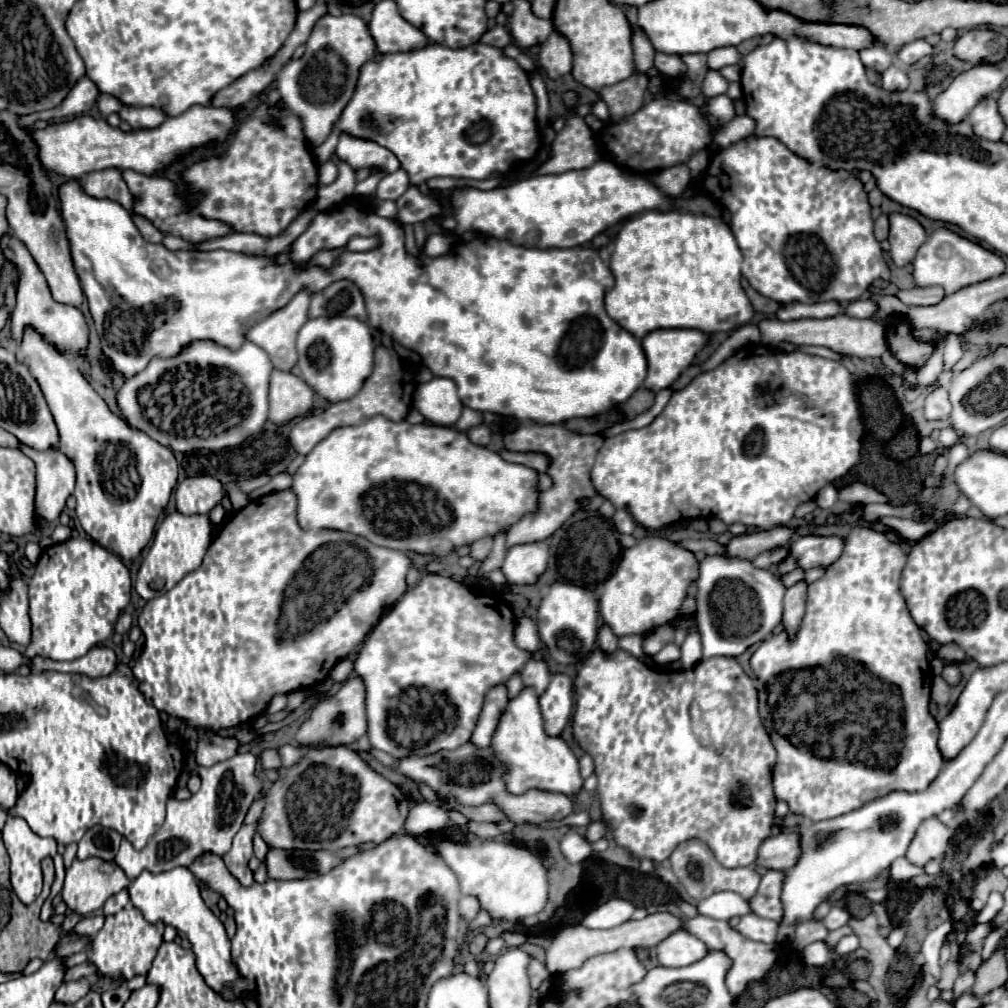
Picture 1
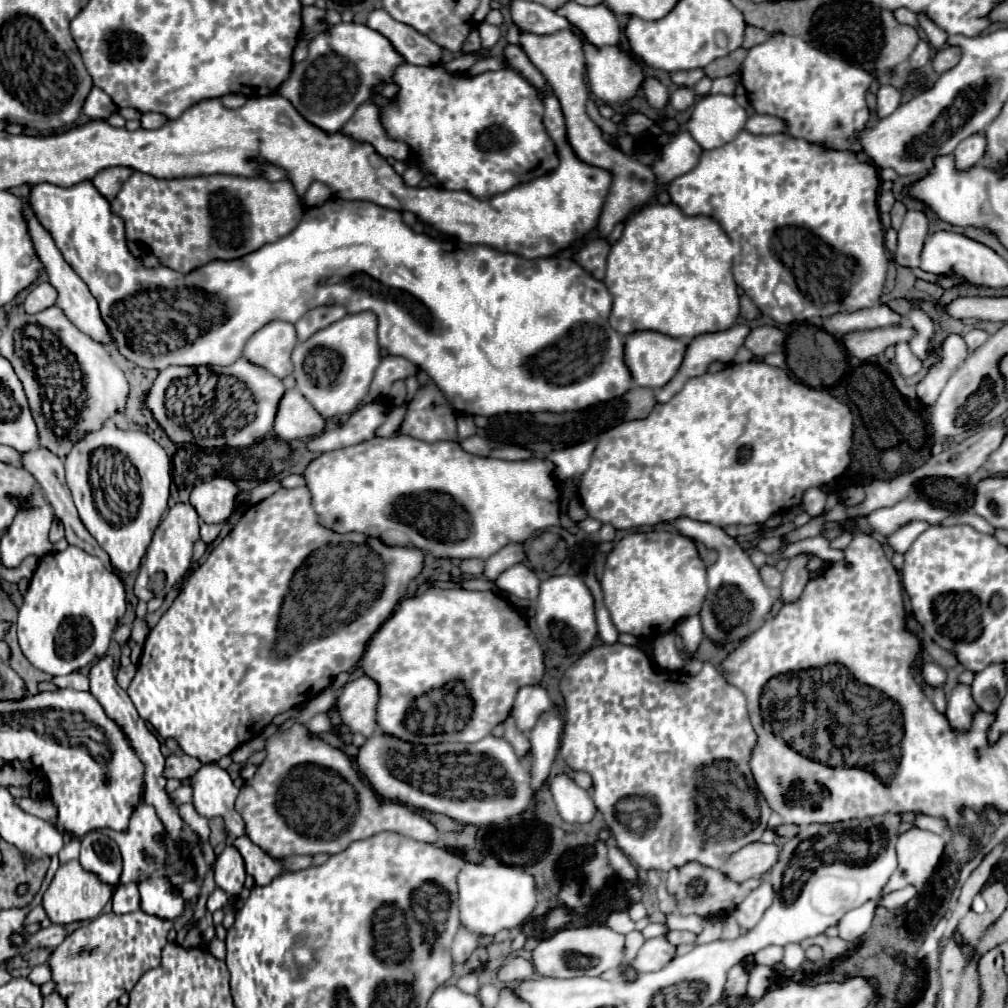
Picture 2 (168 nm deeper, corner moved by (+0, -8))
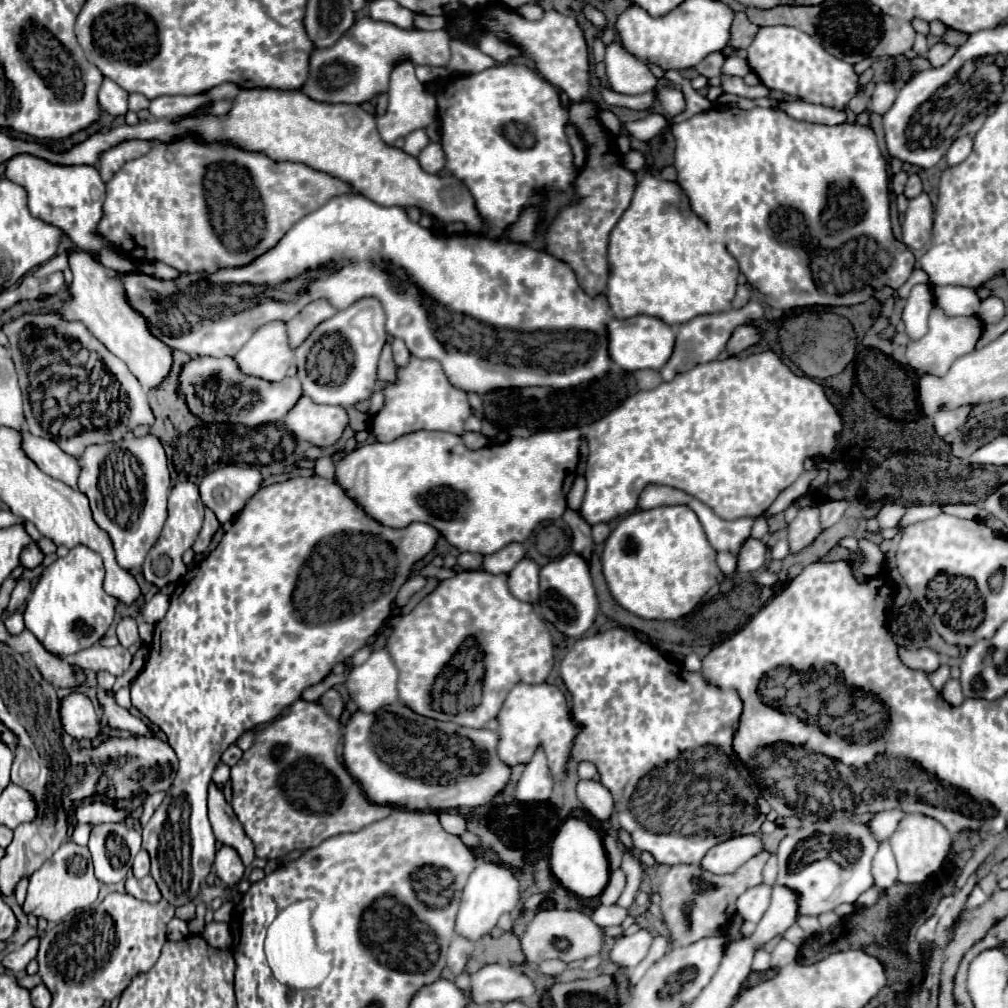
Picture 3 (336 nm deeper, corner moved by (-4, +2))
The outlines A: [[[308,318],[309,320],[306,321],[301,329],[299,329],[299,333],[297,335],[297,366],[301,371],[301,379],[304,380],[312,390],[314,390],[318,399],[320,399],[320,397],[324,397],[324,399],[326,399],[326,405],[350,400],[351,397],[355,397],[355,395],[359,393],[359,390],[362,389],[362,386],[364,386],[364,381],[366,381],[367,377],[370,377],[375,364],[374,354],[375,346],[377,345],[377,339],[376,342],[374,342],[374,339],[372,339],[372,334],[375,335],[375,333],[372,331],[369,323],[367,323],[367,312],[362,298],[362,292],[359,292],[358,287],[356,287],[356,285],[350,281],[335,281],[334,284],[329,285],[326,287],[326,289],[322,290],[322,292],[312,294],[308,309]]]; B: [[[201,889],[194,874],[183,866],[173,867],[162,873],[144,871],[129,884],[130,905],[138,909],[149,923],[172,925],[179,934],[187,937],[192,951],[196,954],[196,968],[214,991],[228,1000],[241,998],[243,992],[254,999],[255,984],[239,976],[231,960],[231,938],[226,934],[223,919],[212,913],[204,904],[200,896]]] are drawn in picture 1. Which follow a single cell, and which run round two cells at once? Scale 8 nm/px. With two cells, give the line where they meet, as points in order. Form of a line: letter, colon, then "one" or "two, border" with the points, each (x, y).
A: two, border (309, 319), (318, 316), (342, 315), (356, 316), (366, 321)
B: one

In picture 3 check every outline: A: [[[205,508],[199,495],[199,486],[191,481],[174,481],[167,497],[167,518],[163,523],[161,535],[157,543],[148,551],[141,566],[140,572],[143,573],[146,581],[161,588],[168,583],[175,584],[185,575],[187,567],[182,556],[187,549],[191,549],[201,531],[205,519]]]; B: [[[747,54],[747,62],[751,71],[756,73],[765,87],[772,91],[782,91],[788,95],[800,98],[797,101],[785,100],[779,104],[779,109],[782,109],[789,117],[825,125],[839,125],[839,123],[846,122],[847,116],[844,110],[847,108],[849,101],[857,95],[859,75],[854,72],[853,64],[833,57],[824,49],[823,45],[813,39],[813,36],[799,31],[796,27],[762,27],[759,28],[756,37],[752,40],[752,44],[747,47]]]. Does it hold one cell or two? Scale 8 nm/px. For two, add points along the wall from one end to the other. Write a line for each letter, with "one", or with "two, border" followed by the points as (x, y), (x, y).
A: one
B: two, border (800, 99), (822, 104), (843, 110)

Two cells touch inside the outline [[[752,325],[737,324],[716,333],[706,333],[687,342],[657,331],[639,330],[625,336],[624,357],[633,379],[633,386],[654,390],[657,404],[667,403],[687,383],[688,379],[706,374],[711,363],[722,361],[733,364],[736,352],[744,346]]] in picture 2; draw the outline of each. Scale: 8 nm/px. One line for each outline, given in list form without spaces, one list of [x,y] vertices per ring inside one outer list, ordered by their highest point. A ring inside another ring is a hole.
[[[737,322],[737,324],[730,327],[730,329],[726,329],[726,331],[698,335],[698,337],[694,337],[692,341],[687,342],[688,347],[686,348],[686,354],[684,354],[682,365],[680,365],[680,369],[678,369],[676,375],[674,375],[673,379],[670,380],[669,383],[666,383],[664,387],[659,387],[659,389],[654,390],[657,404],[670,401],[670,398],[674,397],[674,395],[683,388],[688,379],[706,374],[711,363],[722,361],[723,363],[733,364],[734,357],[736,357],[737,354],[736,352],[744,346],[744,342],[746,342],[751,328],[752,325],[747,326]]]
[[[639,330],[630,334],[630,336],[625,336],[623,344],[623,360],[626,361],[627,369],[630,369],[633,386],[646,387],[652,390],[664,387],[666,383],[673,379],[678,369],[680,369],[680,365],[682,365],[688,347],[685,340],[675,339],[670,335],[650,330]]]

